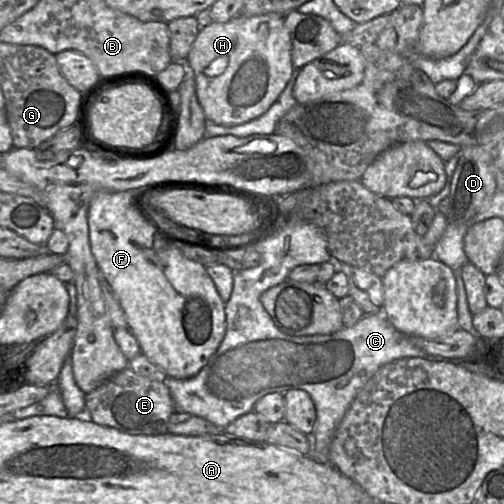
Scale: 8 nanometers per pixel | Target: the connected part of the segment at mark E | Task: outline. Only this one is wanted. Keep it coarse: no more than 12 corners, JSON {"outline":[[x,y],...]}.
{"outline":[[129,367],[85,395],[86,417],[167,433],[168,387]]}

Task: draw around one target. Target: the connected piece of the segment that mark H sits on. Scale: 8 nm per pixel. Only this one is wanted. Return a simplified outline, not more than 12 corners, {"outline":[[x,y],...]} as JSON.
{"outline":[[285,15],[200,29],[184,63],[207,121],[264,114],[290,80]]}

